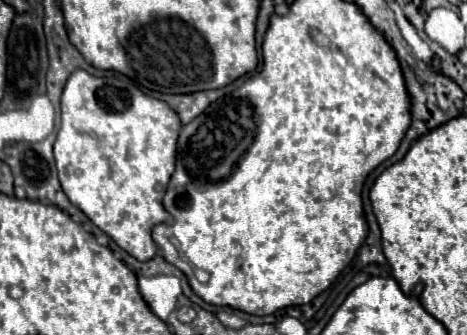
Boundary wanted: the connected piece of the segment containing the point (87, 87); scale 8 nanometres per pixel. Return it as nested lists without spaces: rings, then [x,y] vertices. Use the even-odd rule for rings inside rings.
[[[86,70],[72,72],[64,86],[60,108],[62,124],[54,142],[54,158],[64,194],[122,250],[140,262],[150,260],[158,248],[150,236],[152,226],[172,222],[170,214],[162,208],[162,198],[170,176],[174,174],[176,142],[182,122],[164,100],[146,96],[130,78],[122,74],[92,76]]]

